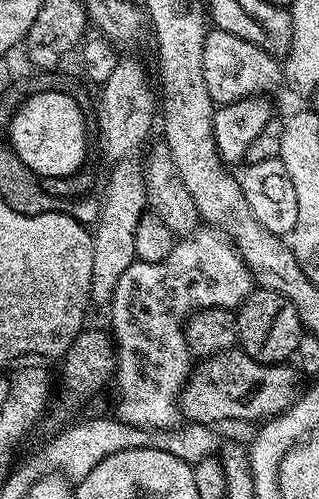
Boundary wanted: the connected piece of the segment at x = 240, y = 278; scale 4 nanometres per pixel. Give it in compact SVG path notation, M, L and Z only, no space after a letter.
M198 230L179 239L172 254L168 254L164 262L138 260L128 266L128 270L120 274L120 282L116 282L114 296L110 299L108 328L117 345L116 383L118 382L118 392L122 395L118 400L116 416L117 419L137 428L162 430L173 425L170 423L174 420L174 412L176 416L176 401L192 368L192 349L186 343L184 331L186 316L197 308L237 309L252 291L252 273L242 260L238 249L221 232L205 231Z

